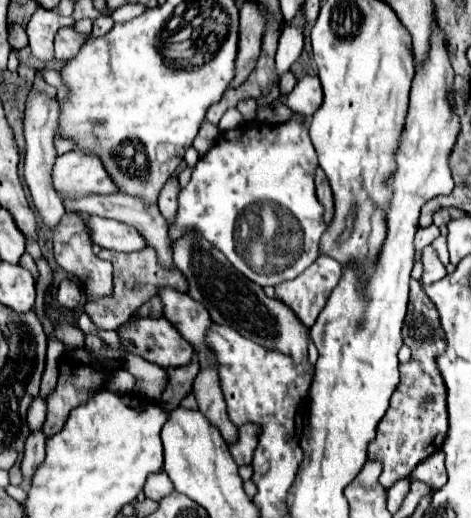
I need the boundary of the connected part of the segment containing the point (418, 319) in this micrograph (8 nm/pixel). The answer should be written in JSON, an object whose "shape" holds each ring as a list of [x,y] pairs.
{"shape":[[[414,278],[410,280],[410,302],[402,338],[412,350],[412,360],[400,366],[400,384],[392,394],[388,412],[378,422],[376,438],[368,444],[368,458],[380,460],[384,466],[380,474],[380,484],[384,488],[390,488],[396,480],[406,478],[416,464],[440,450],[448,432],[444,378],[440,378],[440,370],[436,366],[436,358],[446,350],[446,338],[436,306],[432,306],[432,300]]]}

